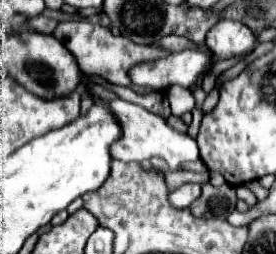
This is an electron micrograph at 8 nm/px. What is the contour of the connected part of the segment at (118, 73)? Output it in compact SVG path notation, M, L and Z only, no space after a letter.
M86 19L61 21L57 25L57 29L53 31L53 37L57 41L61 41L75 55L75 59L85 75L95 73L95 75L101 75L103 79L107 79L109 83L131 87L131 89L135 89L135 87L131 85L127 71L141 61L153 61L153 59L159 59L161 55L167 53L155 45L137 45L131 39L125 39L123 35L113 35L107 27L97 25L97 23L89 23Z

